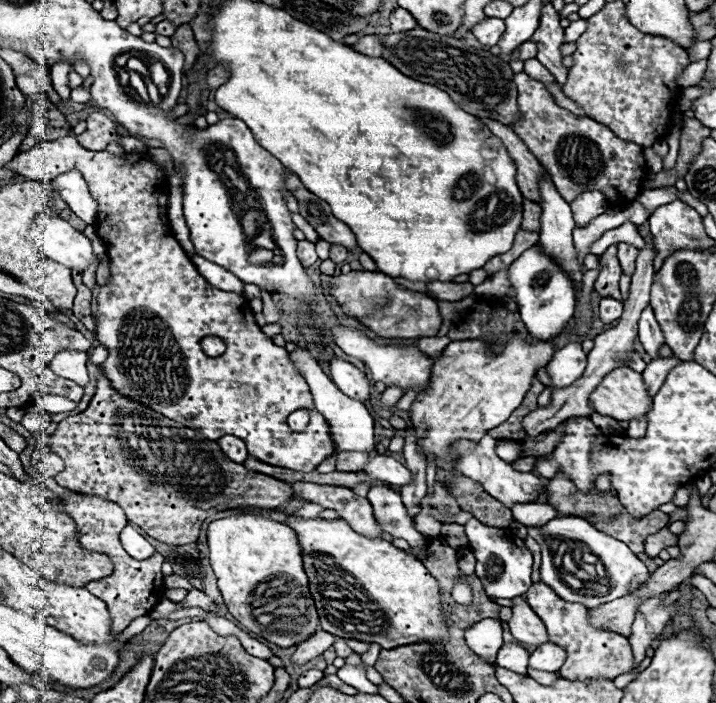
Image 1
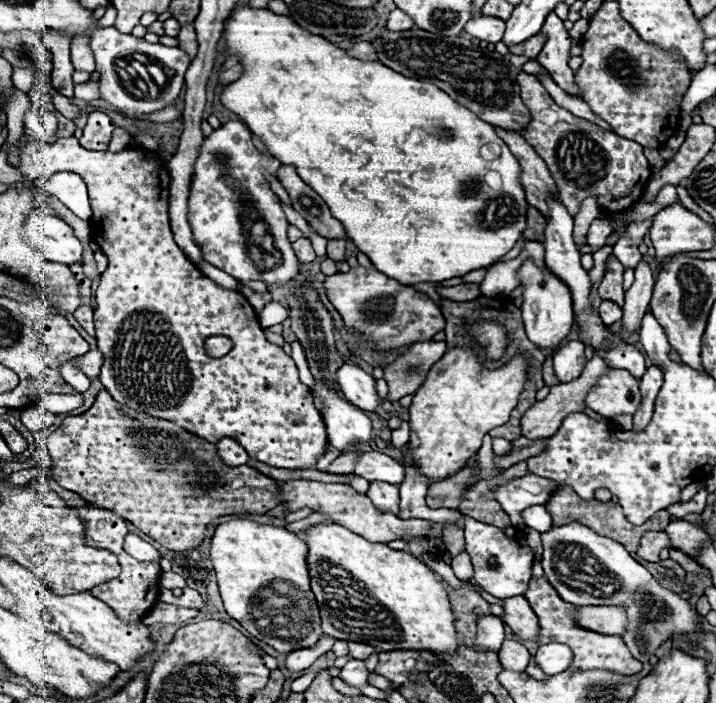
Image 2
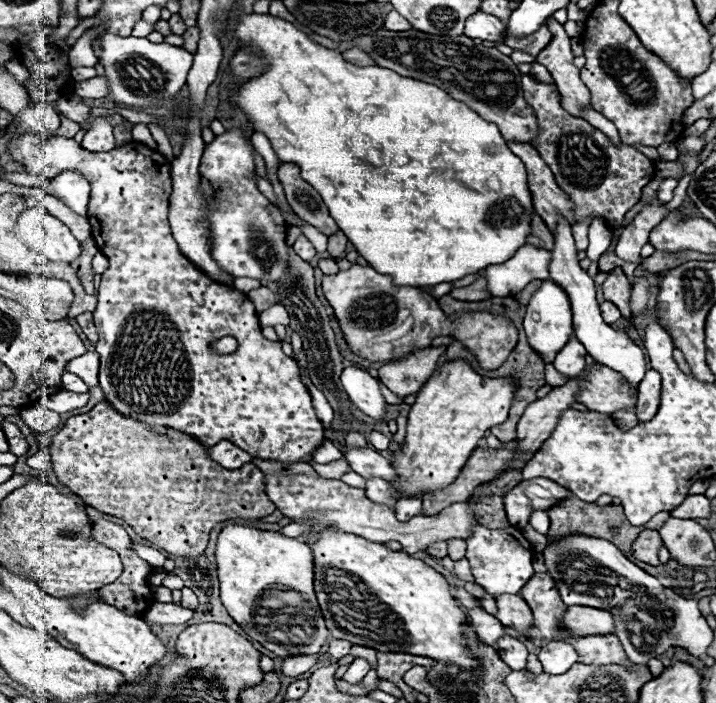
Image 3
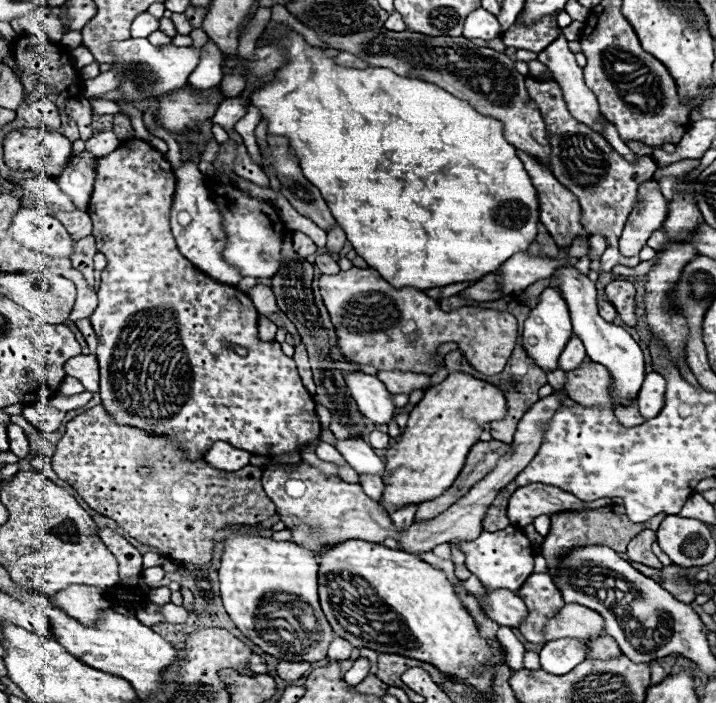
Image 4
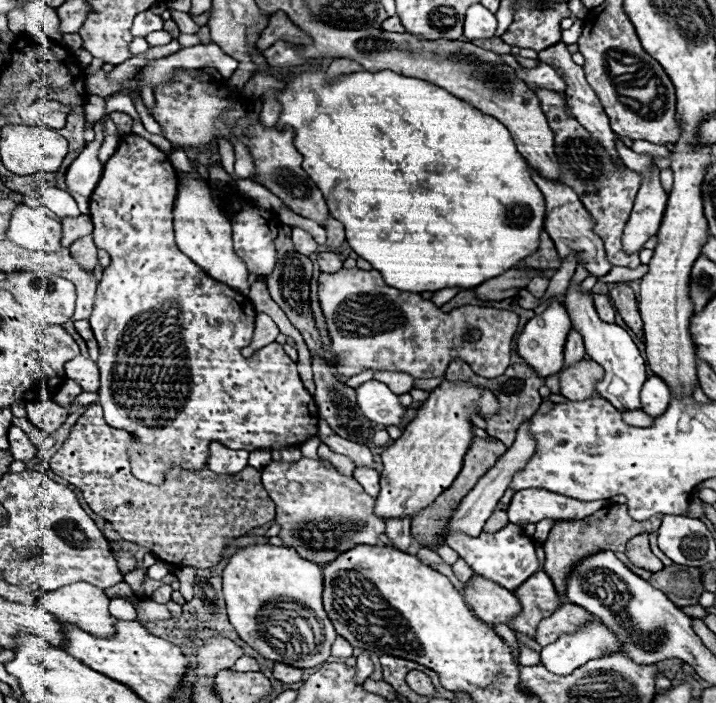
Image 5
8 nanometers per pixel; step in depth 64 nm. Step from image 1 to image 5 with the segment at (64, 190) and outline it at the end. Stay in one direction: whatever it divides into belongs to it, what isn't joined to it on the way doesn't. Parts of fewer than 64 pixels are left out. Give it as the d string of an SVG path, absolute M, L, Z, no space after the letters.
M104 122L94 124L96 138L94 142L86 144L82 154L68 166L66 172L66 190L70 194L80 194L80 196L90 196L102 176L102 164L98 160L98 148L104 140Z

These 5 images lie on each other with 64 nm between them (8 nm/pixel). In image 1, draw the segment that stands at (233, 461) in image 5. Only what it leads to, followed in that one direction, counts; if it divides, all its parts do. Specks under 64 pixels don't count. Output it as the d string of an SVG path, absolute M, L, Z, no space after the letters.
M222 436L222 438L218 440L218 444L220 444L222 452L224 452L230 460L234 460L236 464L242 464L242 462L248 458L246 444L244 444L242 440L238 440L236 436Z

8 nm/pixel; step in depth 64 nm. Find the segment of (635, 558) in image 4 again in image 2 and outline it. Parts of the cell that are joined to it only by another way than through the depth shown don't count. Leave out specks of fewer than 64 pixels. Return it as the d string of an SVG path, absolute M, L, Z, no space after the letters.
M648 532L640 538L636 554L646 562L658 562L658 554L662 548L670 548L668 536L664 532Z

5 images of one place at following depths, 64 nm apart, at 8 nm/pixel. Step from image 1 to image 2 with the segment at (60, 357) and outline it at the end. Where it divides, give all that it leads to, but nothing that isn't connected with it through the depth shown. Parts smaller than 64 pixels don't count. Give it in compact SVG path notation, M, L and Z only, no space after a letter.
M72 360L60 366L60 374L72 388L76 388L76 392L86 392L90 388L90 380L72 364Z

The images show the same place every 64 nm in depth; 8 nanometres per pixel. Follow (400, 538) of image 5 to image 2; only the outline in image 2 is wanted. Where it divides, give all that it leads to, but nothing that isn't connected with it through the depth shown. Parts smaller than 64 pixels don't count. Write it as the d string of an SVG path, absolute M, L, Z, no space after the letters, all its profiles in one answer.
M408 460L408 468L406 468L406 478L400 484L400 518L424 518L424 520L432 520L432 522L452 522L458 518L458 514L454 514L452 510L430 510L424 502L426 496L426 478L420 476L416 472L416 468L410 464Z

